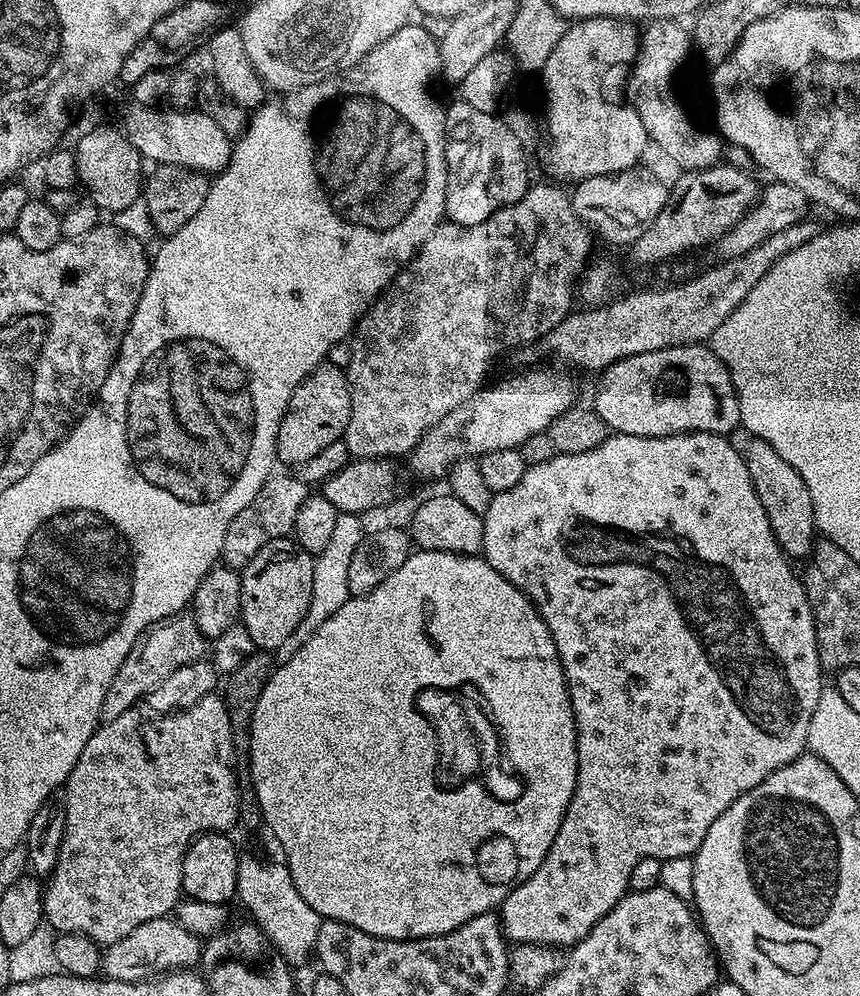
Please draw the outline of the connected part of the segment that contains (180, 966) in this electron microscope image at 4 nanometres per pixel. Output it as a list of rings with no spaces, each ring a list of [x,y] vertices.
[[[174,918],[142,922],[138,930],[126,934],[118,942],[107,945],[102,952],[102,972],[110,980],[132,980],[139,968],[153,968],[153,973],[167,974],[173,970],[192,970],[202,960],[202,940],[186,930]]]

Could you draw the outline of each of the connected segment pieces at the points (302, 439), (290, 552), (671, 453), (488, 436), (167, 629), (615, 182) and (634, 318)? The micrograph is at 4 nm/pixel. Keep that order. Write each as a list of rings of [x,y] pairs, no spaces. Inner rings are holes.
[[[323,363],[315,368],[307,378],[294,390],[294,394],[288,403],[288,409],[284,411],[282,422],[278,426],[276,435],[276,458],[282,465],[291,464],[297,466],[306,463],[310,458],[329,446],[332,442],[342,439],[347,430],[347,423],[350,422],[350,390],[348,389],[348,377],[345,369],[336,368],[330,363]]]
[[[293,539],[267,543],[241,571],[240,617],[257,649],[274,652],[301,624],[312,596],[315,557]]]
[[[683,432],[673,436],[622,436],[609,434],[594,450],[586,450],[582,454],[570,454],[569,456],[557,454],[550,458],[550,462],[538,462],[529,464],[526,474],[522,474],[522,482],[518,486],[510,486],[510,490],[502,490],[495,493],[490,506],[482,514],[484,517],[484,551],[483,559],[488,561],[506,582],[510,582],[522,594],[528,596],[528,600],[540,612],[540,616],[546,622],[550,634],[554,638],[554,646],[558,650],[558,658],[562,662],[564,681],[568,683],[568,697],[572,703],[572,713],[576,719],[576,753],[578,754],[578,774],[574,794],[570,798],[570,806],[566,806],[566,814],[562,818],[562,826],[558,826],[558,834],[554,834],[554,842],[538,870],[526,882],[522,882],[509,894],[504,903],[499,905],[498,915],[502,921],[504,935],[509,941],[516,944],[550,944],[553,946],[571,946],[586,938],[586,934],[593,928],[628,892],[630,882],[630,870],[642,862],[642,858],[656,856],[659,860],[674,858],[695,857],[696,851],[702,846],[710,826],[718,822],[718,818],[728,809],[742,794],[748,790],[754,790],[758,782],[765,780],[774,770],[794,762],[798,757],[805,755],[808,747],[808,735],[810,734],[810,718],[814,718],[814,706],[818,706],[818,694],[822,687],[820,672],[820,651],[816,641],[816,623],[808,596],[804,592],[804,581],[799,575],[792,573],[793,565],[789,557],[778,546],[774,538],[774,530],[770,526],[770,518],[766,518],[766,510],[762,502],[758,502],[758,494],[754,494],[754,482],[750,482],[750,470],[746,470],[741,449],[731,444],[728,436],[715,436],[709,432]]]
[[[532,368],[521,376],[508,376],[490,384],[466,398],[462,406],[450,410],[442,422],[416,443],[407,457],[414,475],[424,480],[436,480],[439,476],[441,479],[447,477],[448,468],[459,460],[479,458],[490,454],[490,450],[519,448],[530,434],[547,432],[556,416],[577,403],[571,378],[552,368]]]
[[[185,610],[149,628],[132,647],[130,654],[126,654],[126,662],[118,666],[118,674],[114,674],[114,682],[110,682],[110,690],[106,690],[106,698],[102,702],[101,721],[107,722],[118,718],[118,714],[133,711],[136,703],[139,700],[141,703],[167,676],[174,674],[178,666],[201,659],[205,652],[206,638],[202,630],[198,630],[198,622],[192,617],[191,611]]]
[[[644,167],[627,168],[625,172],[615,172],[609,176],[586,178],[573,187],[576,189],[571,189],[572,208],[581,222],[587,224],[599,239],[601,236],[616,244],[624,228],[643,229],[661,214],[670,197],[669,185],[664,185],[650,169]]]
[[[805,218],[794,222],[794,226],[786,226],[786,230],[778,230],[778,234],[770,234],[766,242],[758,242],[758,246],[746,250],[746,254],[721,259],[721,264],[698,273],[685,284],[676,284],[673,288],[644,288],[641,292],[617,295],[606,304],[580,310],[584,312],[569,311],[554,330],[540,337],[538,347],[556,360],[600,374],[614,362],[634,354],[704,344],[711,341],[714,330],[734,314],[742,298],[758,286],[762,274],[766,274],[778,258],[790,254],[790,250],[798,250],[798,246],[810,242],[810,238],[821,231],[821,225],[816,225],[812,218]]]

